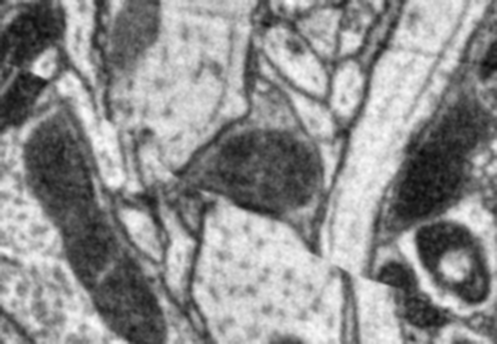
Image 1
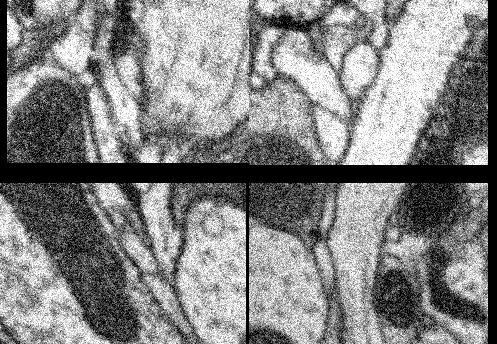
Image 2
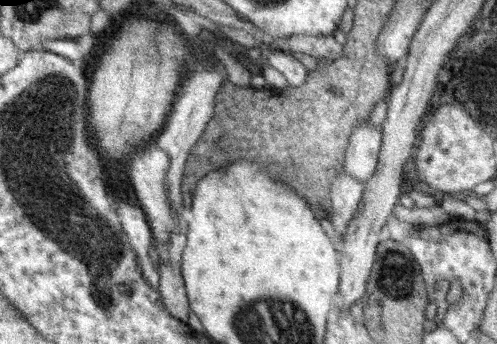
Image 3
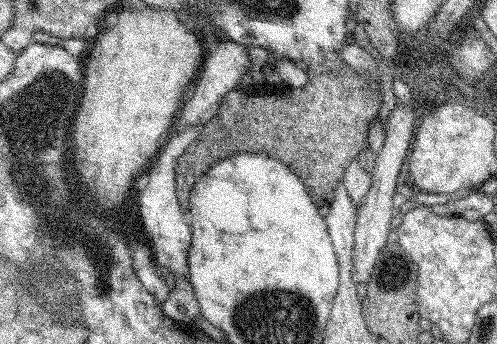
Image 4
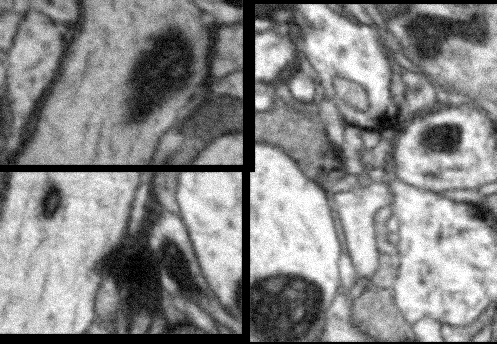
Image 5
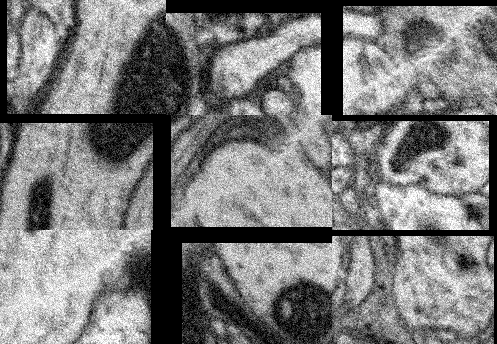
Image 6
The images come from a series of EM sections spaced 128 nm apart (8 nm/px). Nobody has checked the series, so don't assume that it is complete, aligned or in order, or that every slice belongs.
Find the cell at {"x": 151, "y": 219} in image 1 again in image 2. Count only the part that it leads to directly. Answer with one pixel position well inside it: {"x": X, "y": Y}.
{"x": 144, "y": 257}

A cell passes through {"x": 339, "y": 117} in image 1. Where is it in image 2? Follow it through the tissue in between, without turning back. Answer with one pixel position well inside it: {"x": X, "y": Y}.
{"x": 361, "y": 63}

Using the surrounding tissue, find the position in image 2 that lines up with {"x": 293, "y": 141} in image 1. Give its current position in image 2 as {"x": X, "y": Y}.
{"x": 297, "y": 141}

